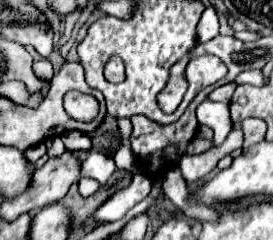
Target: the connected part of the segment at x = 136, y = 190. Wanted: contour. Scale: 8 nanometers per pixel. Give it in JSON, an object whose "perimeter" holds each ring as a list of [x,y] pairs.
{"perimeter":[[[135,174],[127,188],[119,190],[115,196],[111,196],[97,212],[95,218],[103,222],[115,222],[125,216],[129,208],[133,208],[137,202],[141,202],[141,174]]]}

